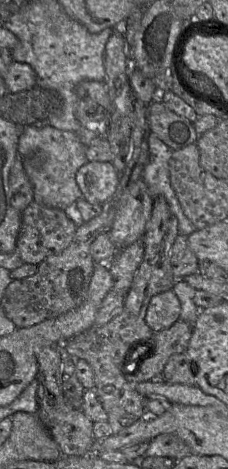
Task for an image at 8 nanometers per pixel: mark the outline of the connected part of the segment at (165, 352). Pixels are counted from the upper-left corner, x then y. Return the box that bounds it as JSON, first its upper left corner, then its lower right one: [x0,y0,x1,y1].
[125,319,192,384]

